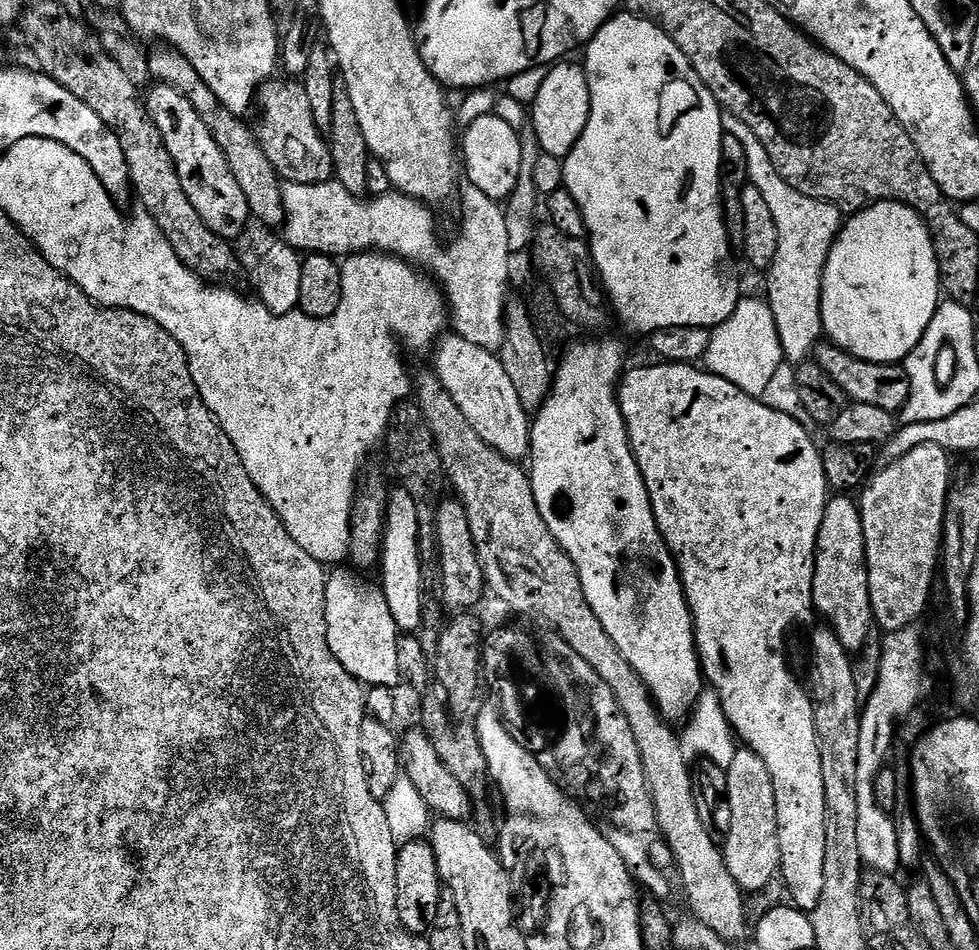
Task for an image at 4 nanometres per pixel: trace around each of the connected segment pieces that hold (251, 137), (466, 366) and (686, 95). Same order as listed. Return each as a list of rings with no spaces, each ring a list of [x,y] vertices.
[[[213,99],[211,103],[197,103],[196,109],[198,114],[202,114],[206,126],[210,126],[222,154],[226,154],[226,162],[230,162],[230,170],[234,174],[234,178],[238,178],[238,186],[242,186],[242,194],[246,194],[249,213],[255,219],[257,216],[266,227],[279,229],[286,219],[284,211],[285,181],[281,180],[274,170],[270,158],[266,158],[266,150],[260,143],[257,133],[253,129],[251,132],[243,124],[245,121],[241,117],[226,110],[226,106],[222,106],[220,100]]]
[[[455,334],[440,336],[434,346],[433,371],[446,387],[447,393],[466,414],[466,422],[478,430],[482,442],[508,460],[524,462],[532,451],[530,413],[522,406],[506,368],[492,352],[482,352],[474,342]]]
[[[627,10],[613,15],[596,32],[596,37],[586,45],[583,53],[582,67],[590,82],[592,113],[582,138],[569,156],[563,157],[564,188],[578,202],[578,206],[586,218],[588,235],[587,243],[592,250],[592,260],[602,281],[602,287],[610,301],[611,311],[628,328],[636,332],[651,334],[658,330],[666,330],[670,326],[702,326],[713,330],[726,322],[740,305],[740,276],[736,273],[736,260],[732,257],[734,245],[728,238],[728,222],[724,218],[724,202],[722,199],[722,142],[725,138],[725,113],[720,103],[710,94],[710,90],[698,78],[694,66],[678,50],[678,46],[666,35],[654,21],[645,20]]]

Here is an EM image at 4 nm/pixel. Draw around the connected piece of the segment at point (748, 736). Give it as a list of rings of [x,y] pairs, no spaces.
[[[655,363],[649,368],[636,368],[632,373],[629,371],[618,385],[620,409],[628,427],[628,438],[632,441],[632,453],[635,454],[638,466],[642,470],[642,478],[650,494],[658,530],[664,535],[666,546],[672,551],[672,556],[676,560],[680,580],[684,583],[684,593],[692,608],[692,621],[696,627],[696,648],[700,651],[703,675],[719,696],[722,710],[739,743],[751,752],[756,752],[758,758],[766,762],[766,770],[770,770],[778,806],[782,880],[784,876],[784,884],[792,895],[791,903],[800,911],[810,914],[818,906],[818,898],[822,898],[822,866],[826,866],[826,818],[828,817],[826,782],[822,780],[822,754],[816,729],[816,705],[813,697],[809,695],[806,688],[804,693],[803,686],[792,677],[792,672],[788,669],[788,660],[784,657],[784,639],[796,623],[806,623],[808,615],[813,615],[814,612],[812,591],[816,569],[816,543],[830,499],[824,457],[812,443],[810,434],[794,417],[772,410],[764,404],[764,401],[744,393],[726,378],[715,376],[703,367],[691,364]]]

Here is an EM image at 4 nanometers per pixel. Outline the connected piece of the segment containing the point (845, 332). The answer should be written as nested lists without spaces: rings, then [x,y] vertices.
[[[893,200],[872,204],[849,220],[852,221],[849,224],[847,221],[836,237],[824,271],[820,303],[824,336],[860,360],[899,365],[920,345],[937,306],[942,303],[940,267],[936,261],[932,235],[928,232],[928,225],[913,208]]]

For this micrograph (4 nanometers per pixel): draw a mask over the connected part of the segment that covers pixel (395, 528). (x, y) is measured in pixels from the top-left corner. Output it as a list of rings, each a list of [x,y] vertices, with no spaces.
[[[396,490],[391,493],[388,501],[388,515],[384,528],[384,546],[382,549],[382,569],[384,568],[384,580],[382,587],[386,594],[386,602],[390,602],[390,614],[394,614],[394,622],[401,633],[416,634],[420,631],[420,623],[423,621],[423,580],[420,573],[419,558],[419,506],[408,492]]]

